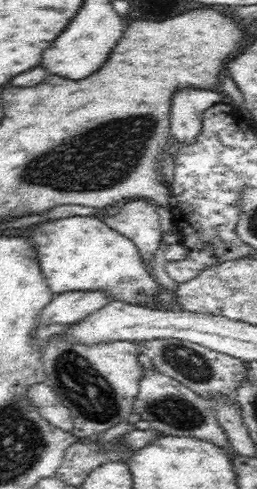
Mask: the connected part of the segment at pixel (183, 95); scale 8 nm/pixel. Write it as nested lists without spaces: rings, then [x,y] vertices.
[[[179,87],[173,95],[170,115],[170,139],[180,147],[193,147],[202,129],[202,113],[223,99],[224,92]]]

